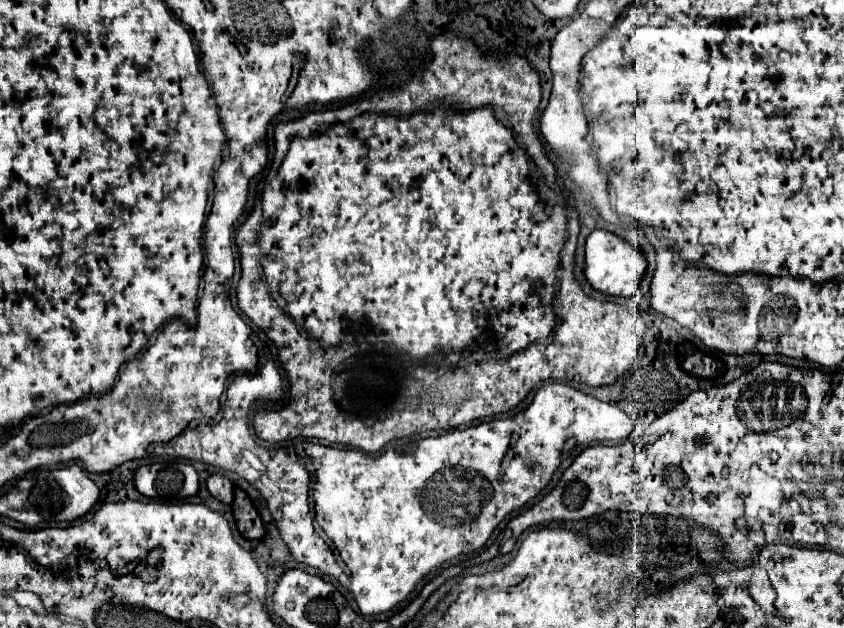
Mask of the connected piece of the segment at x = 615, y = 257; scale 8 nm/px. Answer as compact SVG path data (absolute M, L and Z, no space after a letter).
M597 228L587 238L585 256L587 256L585 276L595 290L605 292L605 294L613 294L613 296L625 296L625 298L633 296L637 292L637 284L647 268L647 260L645 260L645 254L641 248L619 238L613 232Z

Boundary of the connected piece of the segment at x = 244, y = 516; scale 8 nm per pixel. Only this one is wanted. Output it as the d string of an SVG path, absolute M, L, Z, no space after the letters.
M235 488L235 498L233 498L231 508L233 508L237 528L243 534L243 538L249 538L249 540L263 538L263 534L265 534L263 522L261 522L259 514L257 514L255 506L251 504L249 496L241 488Z

